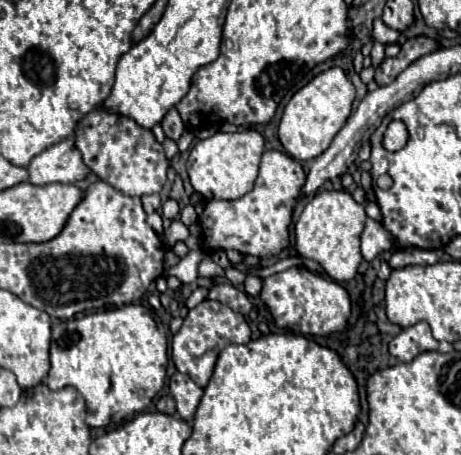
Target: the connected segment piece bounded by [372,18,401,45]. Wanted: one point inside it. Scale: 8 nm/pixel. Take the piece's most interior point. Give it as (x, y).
(382, 33)

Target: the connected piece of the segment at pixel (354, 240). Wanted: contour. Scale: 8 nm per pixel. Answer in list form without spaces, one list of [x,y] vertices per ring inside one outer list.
[[[319,191],[303,209],[295,223],[295,247],[301,257],[317,261],[331,279],[349,281],[361,263],[359,239],[365,223],[365,207],[345,191]]]

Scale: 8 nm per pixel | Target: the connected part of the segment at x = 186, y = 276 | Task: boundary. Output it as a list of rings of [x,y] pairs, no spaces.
[[[190,250],[178,264],[166,270],[168,276],[177,277],[183,284],[195,282],[198,275],[198,266],[206,253],[202,250]]]

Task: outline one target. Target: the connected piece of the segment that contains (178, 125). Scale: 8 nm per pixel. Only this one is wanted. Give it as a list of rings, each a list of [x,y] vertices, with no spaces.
[[[171,107],[167,111],[167,115],[161,121],[161,127],[163,127],[163,131],[165,131],[165,135],[169,139],[177,141],[181,137],[181,133],[183,133],[183,121],[181,121],[181,117],[179,117],[179,113],[177,113],[175,107]]]

